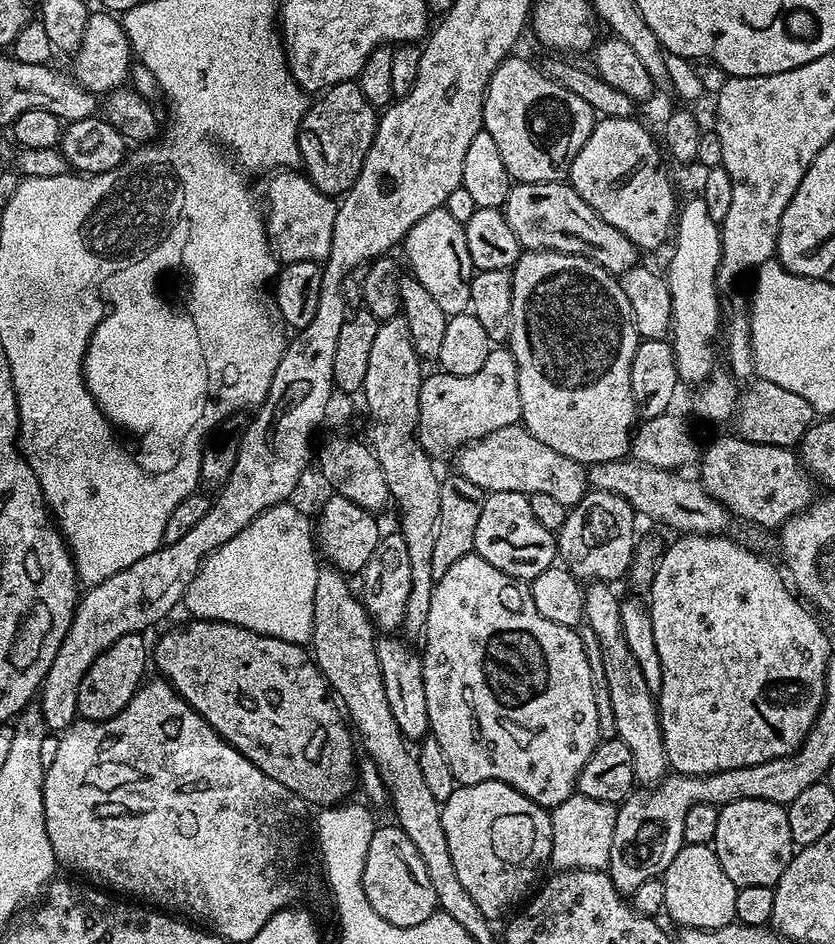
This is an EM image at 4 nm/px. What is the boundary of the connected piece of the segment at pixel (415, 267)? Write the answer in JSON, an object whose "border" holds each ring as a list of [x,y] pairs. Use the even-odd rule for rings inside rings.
{"border":[[[447,207],[435,208],[426,214],[405,234],[402,241],[404,256],[408,259],[407,271],[426,286],[426,290],[438,301],[438,306],[449,316],[467,312],[470,308],[470,286],[474,269],[470,262],[470,250],[466,250],[466,234],[463,224],[448,213]]]}

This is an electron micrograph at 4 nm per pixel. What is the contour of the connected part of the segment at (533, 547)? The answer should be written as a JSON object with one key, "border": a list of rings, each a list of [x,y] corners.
{"border":[[[493,492],[485,495],[482,518],[474,530],[475,555],[486,558],[490,566],[502,570],[516,580],[530,582],[542,570],[557,563],[556,536],[538,523],[530,510],[528,496],[522,492]]]}

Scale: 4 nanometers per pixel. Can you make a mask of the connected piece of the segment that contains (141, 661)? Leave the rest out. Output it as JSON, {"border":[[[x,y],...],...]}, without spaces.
{"border":[[[141,633],[126,634],[118,638],[105,652],[98,654],[86,670],[82,682],[78,686],[77,713],[85,720],[109,720],[123,710],[134,698],[134,694],[140,689],[145,679],[144,671],[150,668],[150,644],[144,641]]]}

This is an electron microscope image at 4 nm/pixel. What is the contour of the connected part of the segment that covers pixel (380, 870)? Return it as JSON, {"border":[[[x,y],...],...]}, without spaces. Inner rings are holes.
{"border":[[[399,826],[392,828],[377,827],[374,838],[370,838],[370,850],[366,850],[366,870],[362,870],[361,886],[366,890],[370,906],[386,922],[394,926],[409,928],[426,922],[438,910],[434,886],[430,886],[430,877],[426,874],[426,865],[418,858],[414,842],[406,838]]]}

